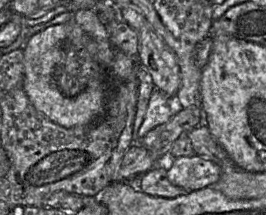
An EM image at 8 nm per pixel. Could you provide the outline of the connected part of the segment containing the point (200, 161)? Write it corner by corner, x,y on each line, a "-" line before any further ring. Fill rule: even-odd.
196,154
184,156
174,160
167,177
173,185
192,192
217,183
220,178
220,167
215,162

